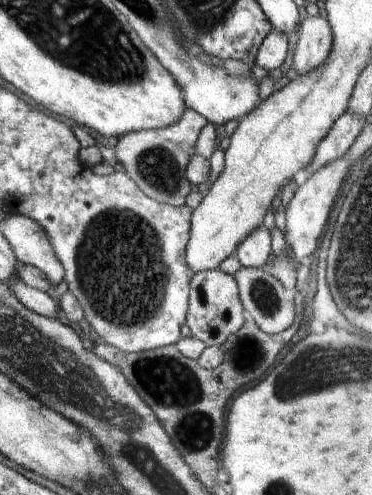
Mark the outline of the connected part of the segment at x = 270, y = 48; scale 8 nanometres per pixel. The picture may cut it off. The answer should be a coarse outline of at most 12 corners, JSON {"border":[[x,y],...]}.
{"border":[[271,30],[264,38],[254,65],[266,72],[282,66],[288,36]]}

